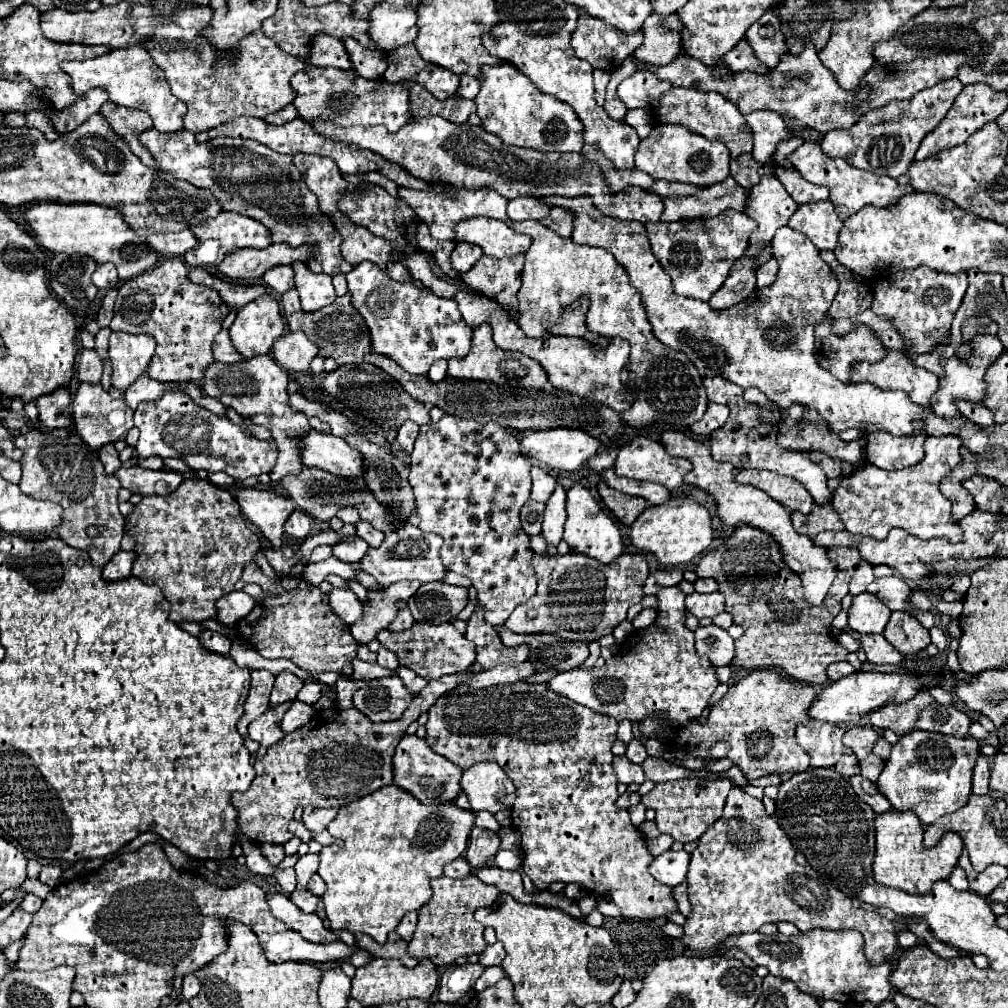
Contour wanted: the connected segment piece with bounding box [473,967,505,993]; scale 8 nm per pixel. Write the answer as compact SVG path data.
M489 967L489 969L485 969L485 973L477 979L477 983L475 983L473 989L479 993L479 991L483 991L483 989L495 985L495 983L501 981L503 977L505 977L505 971L503 971L501 967Z

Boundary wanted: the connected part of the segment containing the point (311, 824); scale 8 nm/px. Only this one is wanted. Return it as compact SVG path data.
M305 807L303 809L303 823L311 831L313 839L319 841L321 845L331 845L335 839L331 839L327 825L335 819L339 807L329 807L329 809L317 809L317 807Z

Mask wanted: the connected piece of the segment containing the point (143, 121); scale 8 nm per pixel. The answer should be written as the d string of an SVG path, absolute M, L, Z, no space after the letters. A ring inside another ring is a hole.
M107 101L101 107L101 113L107 117L107 121L115 129L115 133L121 135L121 137L125 137L129 149L139 159L143 159L143 163L147 163L149 167L157 167L157 163L155 163L153 155L149 153L149 149L139 141L139 135L143 131L147 131L147 129L153 127L151 117L145 111L131 111L129 107L119 107L117 103Z

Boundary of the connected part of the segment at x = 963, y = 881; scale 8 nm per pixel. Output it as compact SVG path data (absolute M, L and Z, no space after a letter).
M957 867L953 873L951 873L951 879L949 879L949 883L955 887L955 889L967 889L969 885L967 885L967 875L965 875L965 871L961 869L961 867Z

